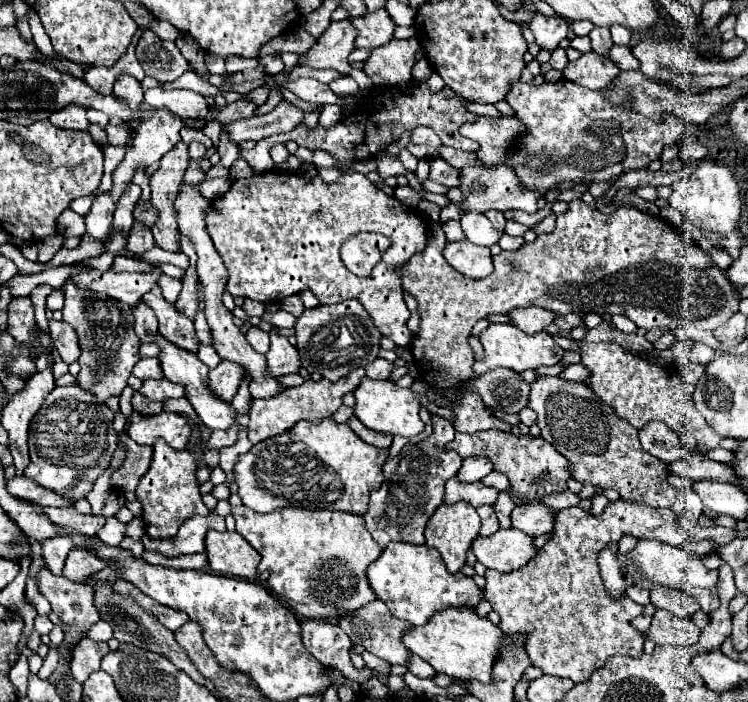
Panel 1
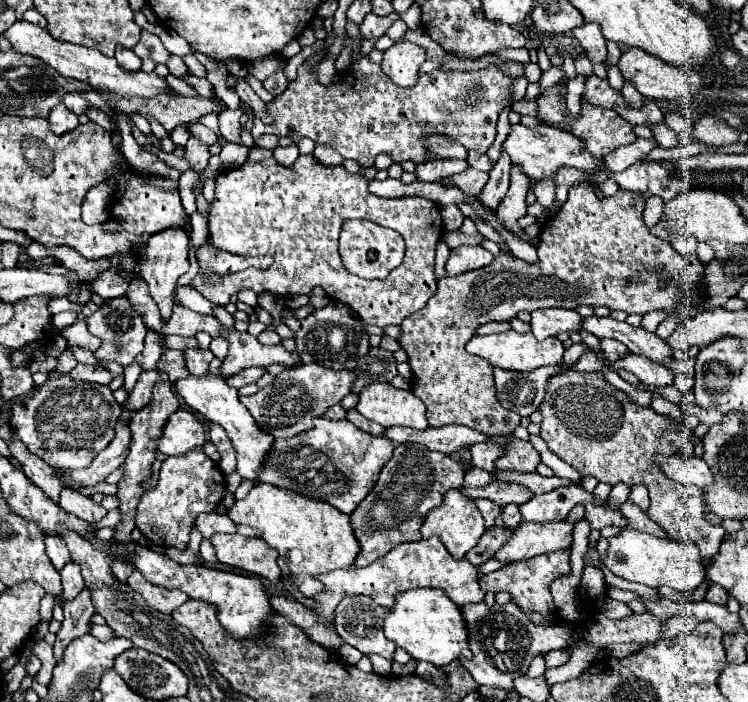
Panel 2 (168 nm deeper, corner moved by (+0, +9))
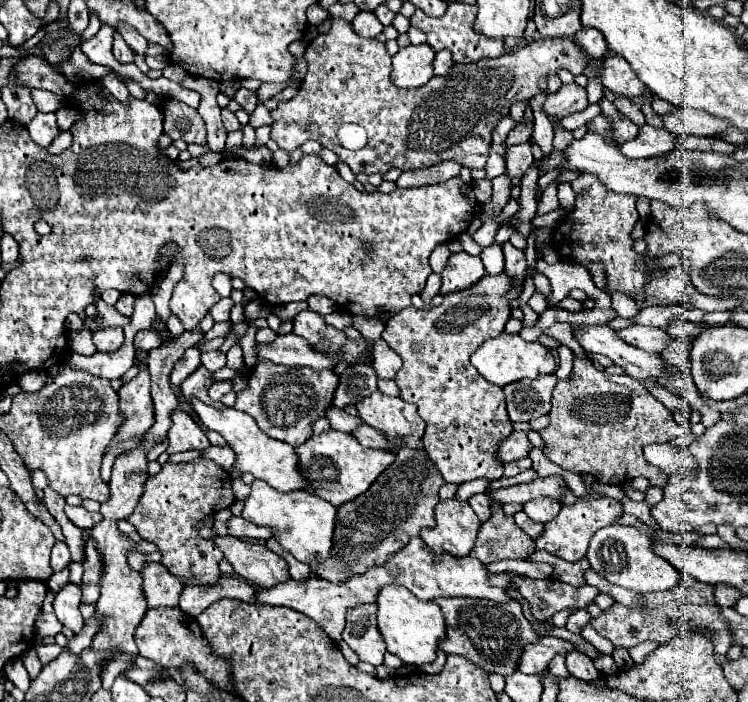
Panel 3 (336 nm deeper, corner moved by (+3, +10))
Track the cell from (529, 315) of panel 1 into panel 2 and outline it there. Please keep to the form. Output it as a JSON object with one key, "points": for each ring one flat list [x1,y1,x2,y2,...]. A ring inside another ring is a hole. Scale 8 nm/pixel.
{"points":[[541,309,531,313,531,333,543,341,547,337,557,337,561,331,575,333,581,331,583,317,577,311,561,311,561,309]]}

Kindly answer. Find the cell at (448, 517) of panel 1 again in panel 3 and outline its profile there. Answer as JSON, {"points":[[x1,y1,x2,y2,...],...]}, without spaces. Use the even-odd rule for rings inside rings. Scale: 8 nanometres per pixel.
{"points":[[440,500,436,508,436,526,422,530,420,538,434,552,448,552,452,556,468,556,474,548,476,534,480,530,480,520,470,510,470,504,464,500]]}

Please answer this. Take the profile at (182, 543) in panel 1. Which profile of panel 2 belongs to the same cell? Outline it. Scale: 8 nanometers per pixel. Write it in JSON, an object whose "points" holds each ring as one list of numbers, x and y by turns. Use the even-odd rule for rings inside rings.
{"points":[[217,513,199,515,195,527,201,531,203,537,211,537,213,533,237,533,237,525,227,515,217,515]]}

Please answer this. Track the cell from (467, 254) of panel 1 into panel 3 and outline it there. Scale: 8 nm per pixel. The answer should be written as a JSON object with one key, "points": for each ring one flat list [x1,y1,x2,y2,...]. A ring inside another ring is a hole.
{"points":[[456,252,448,258,444,270,442,270,442,288,440,294,452,292,452,290,462,290,478,282,486,274,484,264,480,256,472,256,466,252]]}

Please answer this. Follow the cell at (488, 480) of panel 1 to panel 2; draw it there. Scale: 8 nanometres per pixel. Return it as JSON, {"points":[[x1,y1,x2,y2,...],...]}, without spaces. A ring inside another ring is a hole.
{"points":[[473,469,473,471,467,471,465,473,465,483,463,487,483,487,483,485,489,485,493,481,493,473,489,471,481,471,481,469]]}

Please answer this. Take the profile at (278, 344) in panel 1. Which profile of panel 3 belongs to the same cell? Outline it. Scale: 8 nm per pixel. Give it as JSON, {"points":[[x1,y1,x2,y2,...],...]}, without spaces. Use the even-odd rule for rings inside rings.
{"points":[[222,380,222,382,214,382,212,386,210,386,210,390,208,390,208,394,210,394,210,398,212,400,222,400,222,396,224,394,228,394,228,392,232,392,232,382,228,382,228,380]]}

